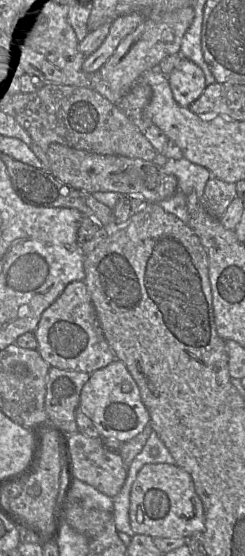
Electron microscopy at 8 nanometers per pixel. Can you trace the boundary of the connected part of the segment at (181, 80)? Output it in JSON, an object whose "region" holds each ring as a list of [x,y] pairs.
{"region":[[[185,58],[171,72],[168,80],[175,101],[182,107],[189,107],[207,86],[202,69]]]}

